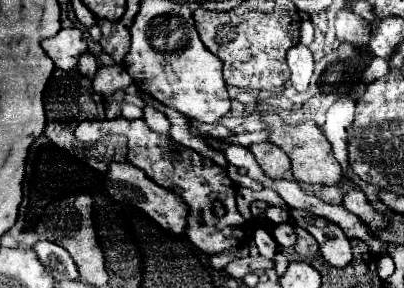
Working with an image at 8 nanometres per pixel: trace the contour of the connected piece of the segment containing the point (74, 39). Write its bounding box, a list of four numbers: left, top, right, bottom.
[40,27,88,71]

